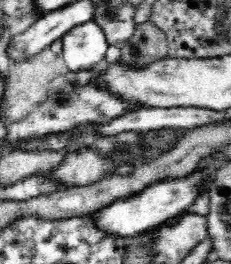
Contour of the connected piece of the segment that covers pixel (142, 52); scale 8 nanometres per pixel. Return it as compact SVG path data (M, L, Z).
M151 19L139 23L134 36L124 45L121 46L119 61L135 67L168 55L166 34Z

